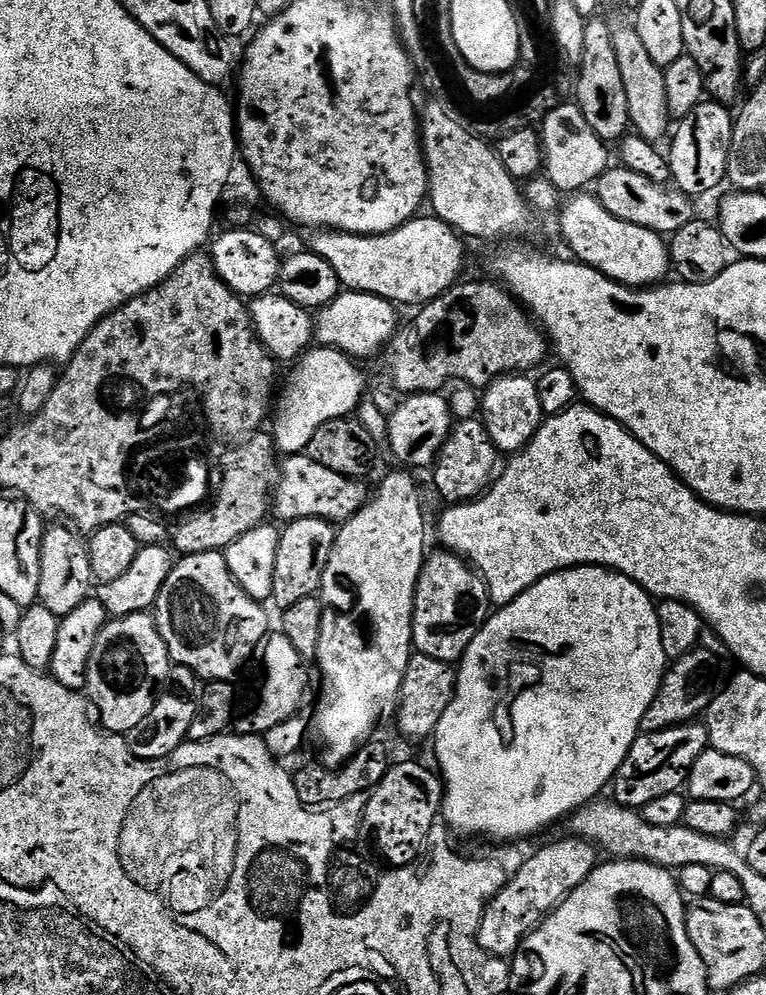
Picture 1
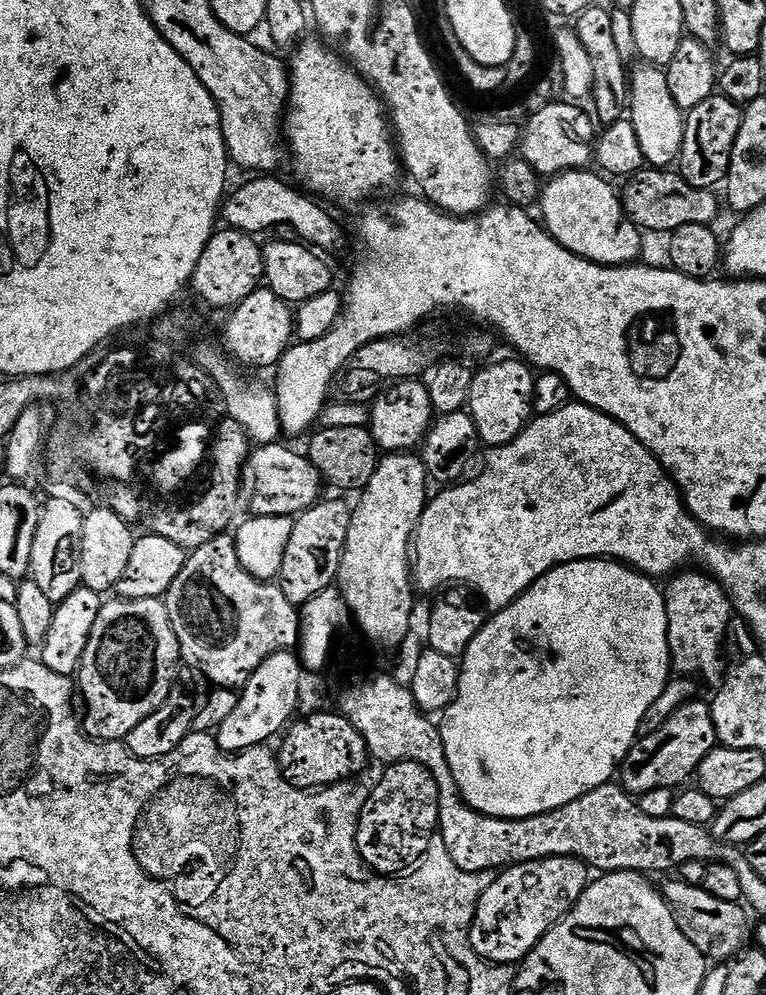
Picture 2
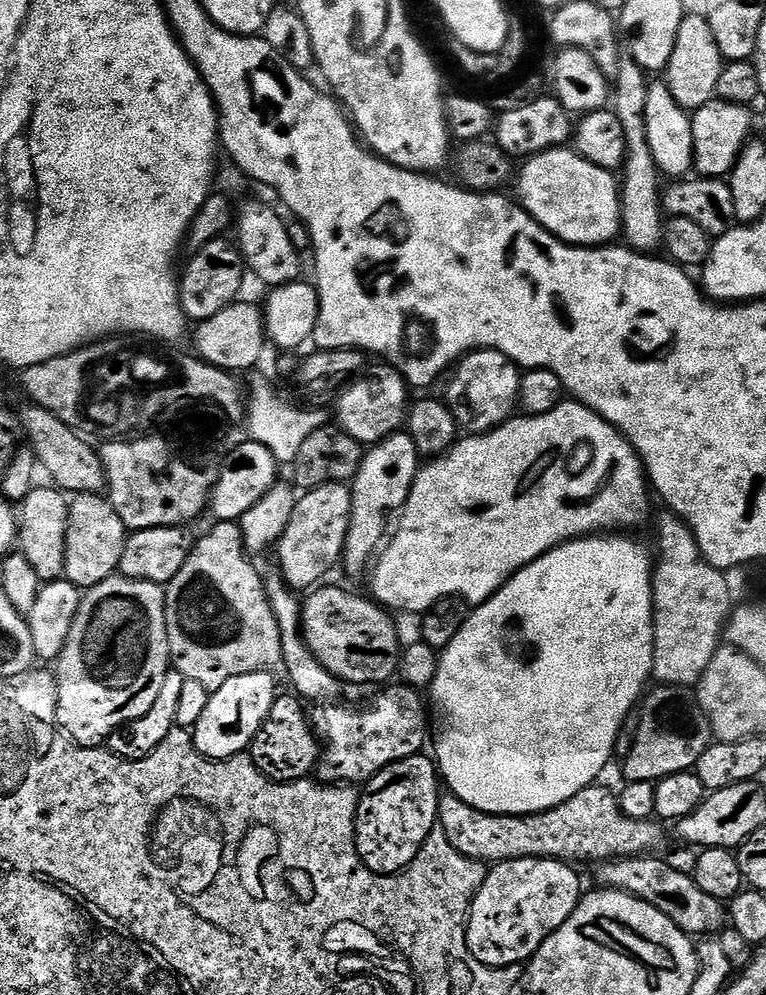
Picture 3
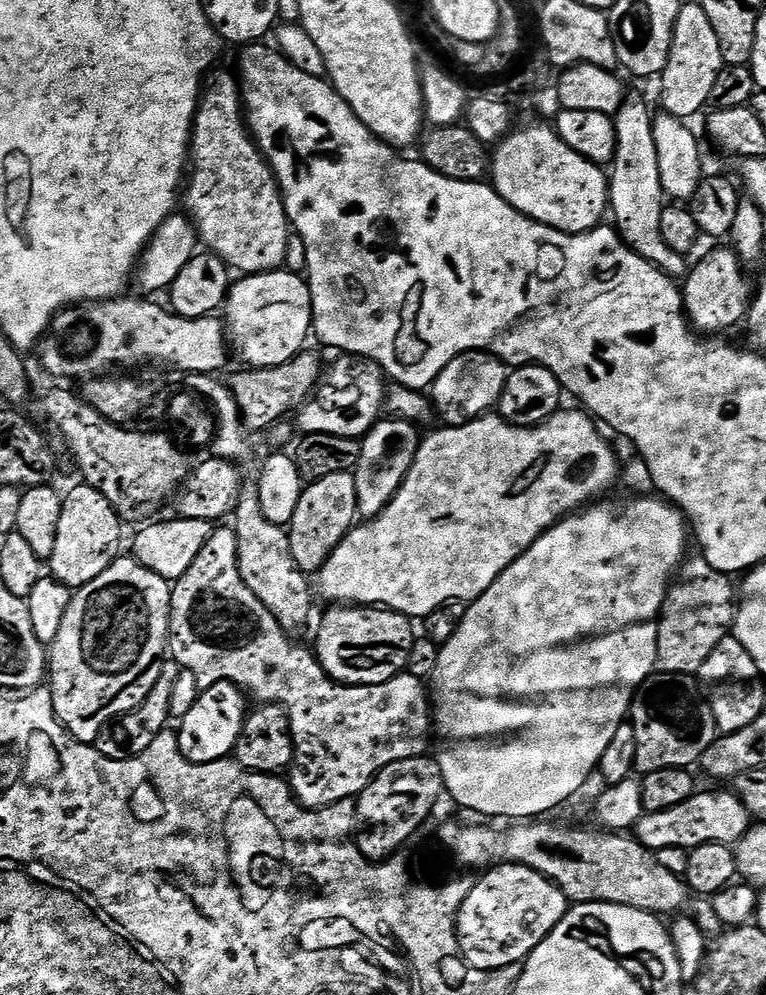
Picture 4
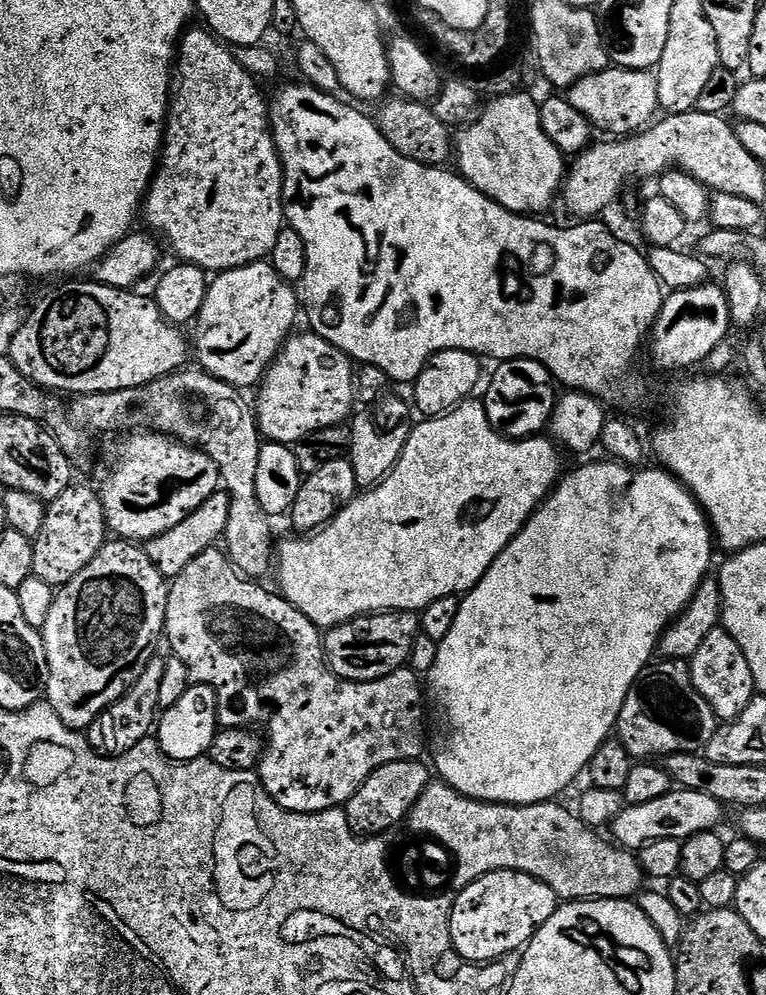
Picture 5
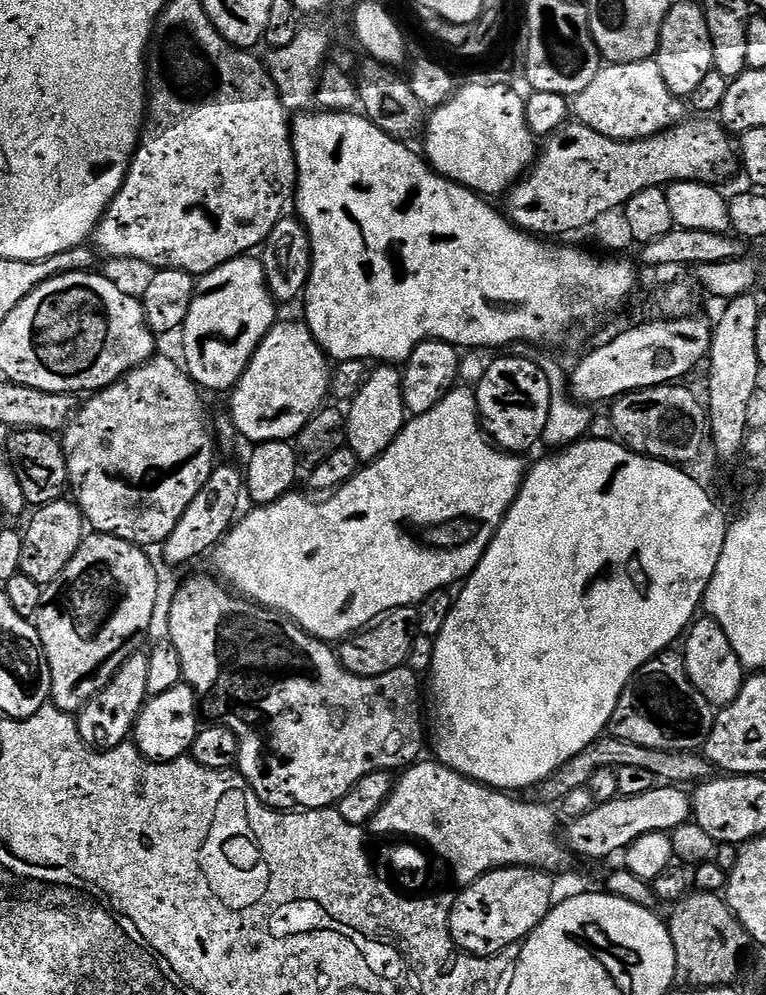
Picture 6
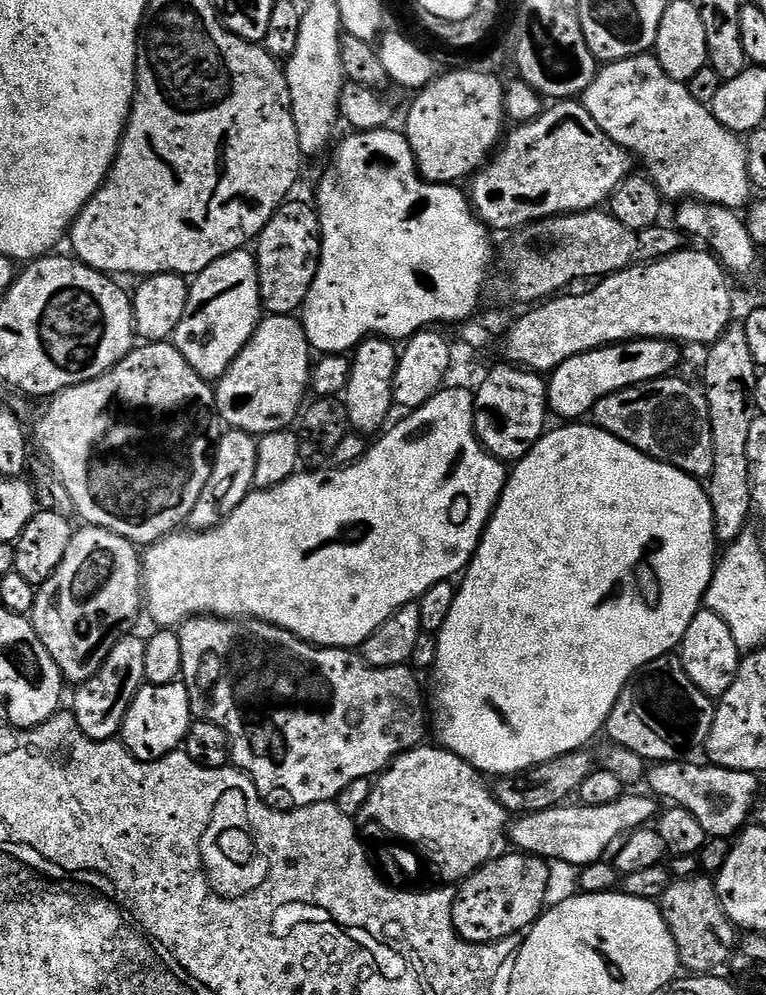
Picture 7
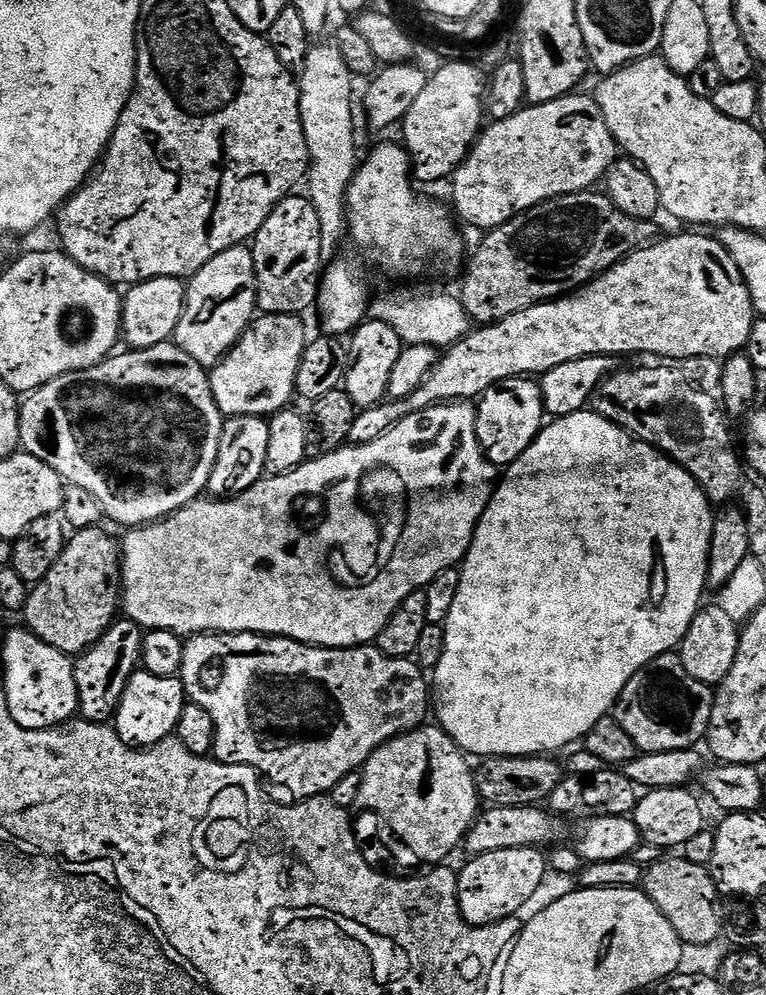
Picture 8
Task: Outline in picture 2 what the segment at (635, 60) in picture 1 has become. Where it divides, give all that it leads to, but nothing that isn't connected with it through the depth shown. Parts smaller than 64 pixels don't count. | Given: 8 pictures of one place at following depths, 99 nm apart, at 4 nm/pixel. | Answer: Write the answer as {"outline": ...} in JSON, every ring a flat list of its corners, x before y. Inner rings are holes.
{"outline":[[640,62,631,69,628,77,628,112,638,133,638,146,642,146,645,165,661,170,671,169,680,158,686,112,678,106,678,102,674,102,668,74,663,67]]}

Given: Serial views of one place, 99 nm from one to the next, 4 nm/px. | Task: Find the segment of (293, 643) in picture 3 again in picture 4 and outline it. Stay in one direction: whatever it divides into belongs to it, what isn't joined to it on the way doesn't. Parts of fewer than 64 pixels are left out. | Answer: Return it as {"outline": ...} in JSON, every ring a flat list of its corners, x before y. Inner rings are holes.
{"outline":[[245,481,241,485,240,489,240,500,236,504,234,509,234,517,236,516,236,521,234,521,234,527,236,529,236,537,238,538,238,566,240,567,240,573,242,574,242,582,246,582,246,586,250,586,250,590,254,590,254,594,258,594,258,598,264,606,272,614,274,618,278,618,278,622,284,627,284,631,289,634,296,634,296,631,307,622,308,619,312,616,312,592,314,596,314,588,308,585,309,577,305,574,304,571,298,566,298,562,294,562,294,554,290,554,290,538,288,537,287,527,275,524,270,522,270,518,266,513,264,513,264,507,260,505,260,494,258,490,258,484,255,481,248,482]]}

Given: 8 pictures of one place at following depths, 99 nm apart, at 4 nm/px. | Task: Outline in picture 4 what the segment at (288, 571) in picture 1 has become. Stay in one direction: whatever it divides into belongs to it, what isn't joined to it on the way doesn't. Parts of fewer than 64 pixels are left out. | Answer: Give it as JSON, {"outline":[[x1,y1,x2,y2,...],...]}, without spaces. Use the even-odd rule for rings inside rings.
{"outline":[[355,471,318,478,305,487,304,493,298,498,298,510,294,510,292,523,287,525,290,554,294,554,294,562,298,562,305,574,319,573,321,566,342,542,342,538,346,538,346,534,357,523,358,486]]}

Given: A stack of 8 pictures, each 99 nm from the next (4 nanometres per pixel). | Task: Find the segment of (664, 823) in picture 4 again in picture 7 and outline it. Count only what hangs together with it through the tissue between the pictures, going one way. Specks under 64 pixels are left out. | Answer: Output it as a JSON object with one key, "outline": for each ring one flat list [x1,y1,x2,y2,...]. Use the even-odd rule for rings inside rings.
{"outline":[[625,794,602,806,565,802,550,810,520,814,509,823,506,836,510,844,512,840,513,849,530,856,539,856,541,860,558,859,583,869,588,864,603,861,613,851,617,841,628,833,651,825,657,819,657,801,651,795,643,795]]}

